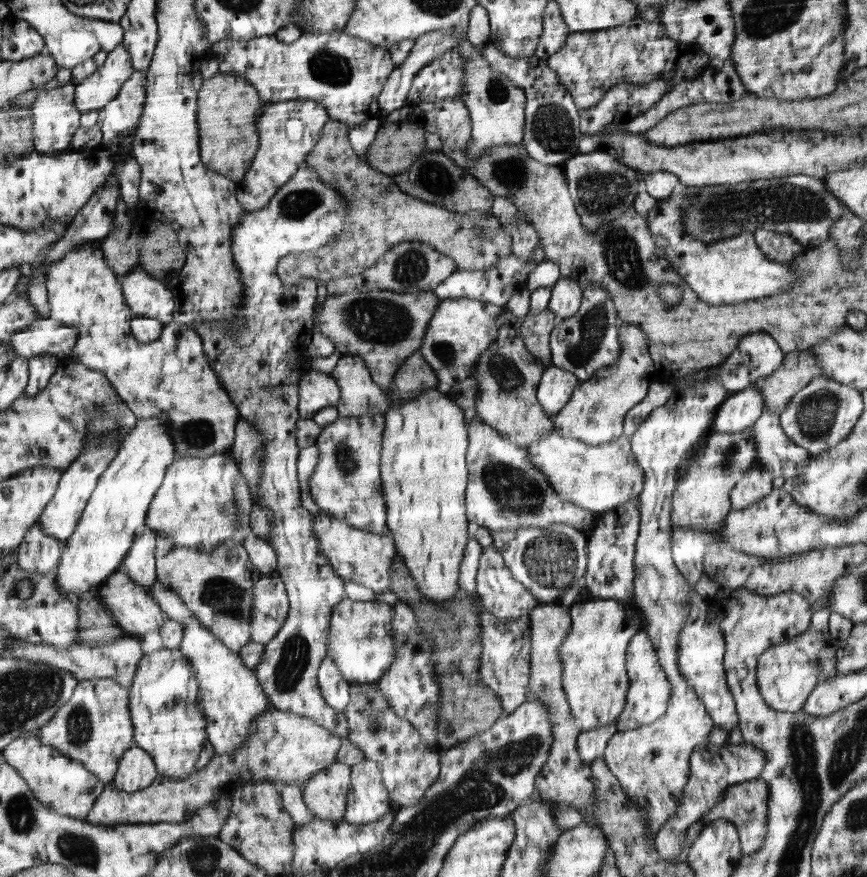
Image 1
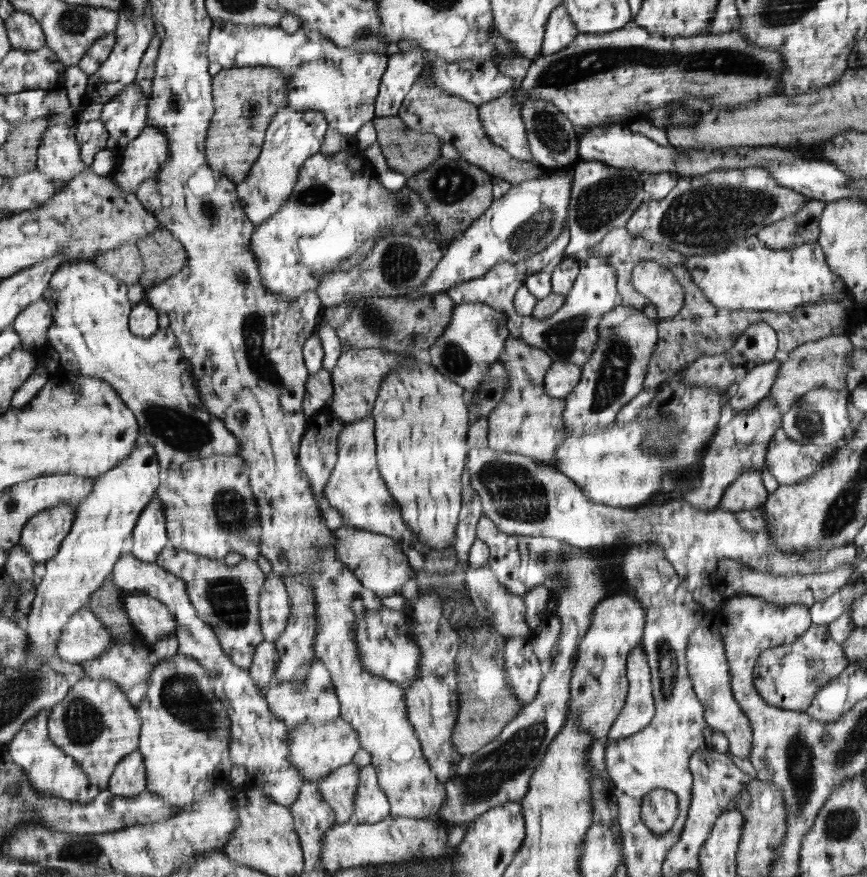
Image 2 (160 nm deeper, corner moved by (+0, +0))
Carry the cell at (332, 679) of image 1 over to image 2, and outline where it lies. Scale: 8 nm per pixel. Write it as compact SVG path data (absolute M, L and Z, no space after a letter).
M313 662L308 666L307 675L302 683L287 681L273 684L264 693L269 712L280 720L284 727L295 728L300 724L321 724L335 720L340 716L337 697L330 681L327 669L319 662Z

